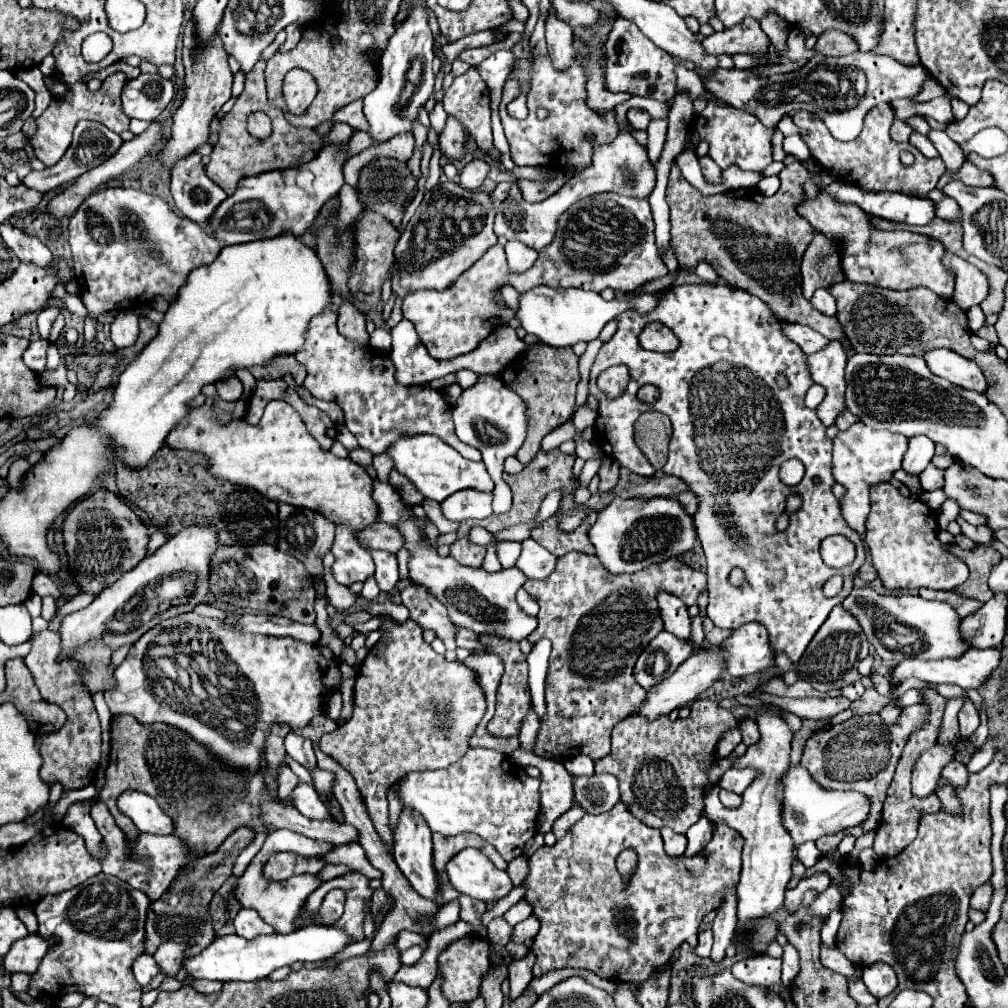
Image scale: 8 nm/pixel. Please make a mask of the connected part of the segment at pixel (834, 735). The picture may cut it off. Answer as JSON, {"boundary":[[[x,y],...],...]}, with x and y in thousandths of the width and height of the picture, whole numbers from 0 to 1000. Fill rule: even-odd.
{"boundary":[[[903,699],[897,701],[893,707],[893,713],[887,721],[879,721],[875,719],[875,715],[871,715],[871,709],[857,709],[857,711],[847,711],[835,719],[825,719],[821,723],[810,725],[798,741],[798,749],[794,759],[802,763],[802,767],[806,769],[806,773],[817,781],[819,785],[853,785],[857,789],[861,789],[863,795],[863,809],[851,820],[844,820],[829,826],[829,828],[817,828],[810,834],[810,840],[813,842],[813,846],[819,846],[823,842],[827,842],[835,830],[845,827],[851,831],[855,826],[863,824],[863,822],[871,821],[874,814],[877,791],[879,791],[879,783],[883,779],[887,761],[893,753],[893,747],[897,743],[897,735],[903,733],[903,729],[911,723],[915,723],[915,719],[919,719],[921,713],[921,699]],[[851,717],[863,717],[863,719],[873,719],[873,725],[853,725],[853,723],[841,723],[841,719],[851,719]]]}

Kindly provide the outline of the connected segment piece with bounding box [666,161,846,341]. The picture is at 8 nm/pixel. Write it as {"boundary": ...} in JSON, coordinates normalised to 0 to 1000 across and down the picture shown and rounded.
{"boundary":[[[669,160],[663,176],[661,199],[665,203],[667,221],[665,241],[675,267],[688,271],[690,263],[694,259],[700,259],[710,267],[716,277],[722,279],[724,285],[738,287],[762,301],[772,316],[802,322],[819,336],[839,338],[833,318],[810,309],[806,301],[798,297],[794,287],[794,259],[802,241],[808,235],[808,227],[800,221],[798,215],[794,215],[790,205],[800,195],[796,184],[806,178],[813,185],[815,172],[804,172],[794,160],[790,160],[780,164],[772,176],[776,184],[766,195],[756,193],[752,186],[730,188],[716,193],[700,195],[679,178],[675,166]]]}

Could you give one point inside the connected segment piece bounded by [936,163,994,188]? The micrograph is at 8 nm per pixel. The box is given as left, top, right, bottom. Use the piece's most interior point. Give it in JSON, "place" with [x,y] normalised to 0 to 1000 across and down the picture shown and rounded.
{"place":[960,173]}

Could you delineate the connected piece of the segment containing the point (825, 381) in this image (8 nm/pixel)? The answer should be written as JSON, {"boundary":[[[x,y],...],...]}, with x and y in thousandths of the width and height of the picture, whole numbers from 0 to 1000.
{"boundary":[[[819,342],[813,348],[800,352],[802,366],[808,376],[808,380],[813,380],[819,384],[819,394],[812,402],[810,410],[813,418],[823,424],[833,408],[837,408],[837,364],[839,364],[839,350],[835,342]]]}

